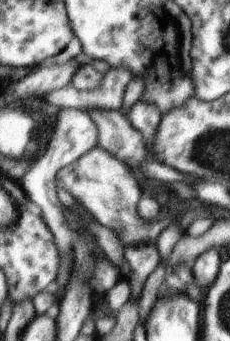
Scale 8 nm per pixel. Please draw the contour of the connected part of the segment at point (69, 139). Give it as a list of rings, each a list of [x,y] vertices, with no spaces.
[[[59,108],[55,115],[53,130],[46,145],[46,150],[42,156],[38,159],[34,158],[34,165],[24,173],[24,177],[20,179],[28,199],[40,209],[40,217],[44,220],[44,223],[48,226],[48,229],[54,235],[54,243],[58,250],[59,266],[54,281],[51,283],[49,290],[52,289],[52,293],[57,299],[56,307],[58,307],[58,301],[62,297],[65,285],[68,283],[68,277],[70,276],[72,263],[72,245],[74,239],[70,239],[70,233],[64,225],[64,219],[62,219],[62,205],[58,203],[56,197],[56,187],[52,184],[56,172],[64,167],[66,164],[78,159],[83,153],[86,153],[92,146],[97,145],[97,129],[94,122],[90,119],[90,116],[82,110],[72,108]]]

